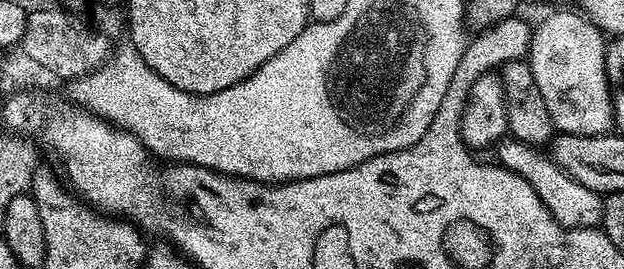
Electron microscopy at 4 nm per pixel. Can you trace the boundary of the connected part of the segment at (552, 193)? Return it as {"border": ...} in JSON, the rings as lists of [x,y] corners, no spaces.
{"border":[[[515,140],[505,141],[499,150],[499,165],[518,176],[522,176],[522,180],[526,180],[526,184],[530,184],[530,188],[534,188],[534,192],[538,192],[542,204],[546,204],[546,208],[550,210],[550,216],[554,216],[554,220],[558,220],[558,224],[562,224],[566,228],[600,226],[600,217],[604,211],[601,195],[594,193],[582,184],[578,184],[578,180],[574,180],[562,168],[558,168],[551,157],[544,155],[543,158],[540,155],[543,153],[538,152],[537,147],[527,146],[525,142]]]}

